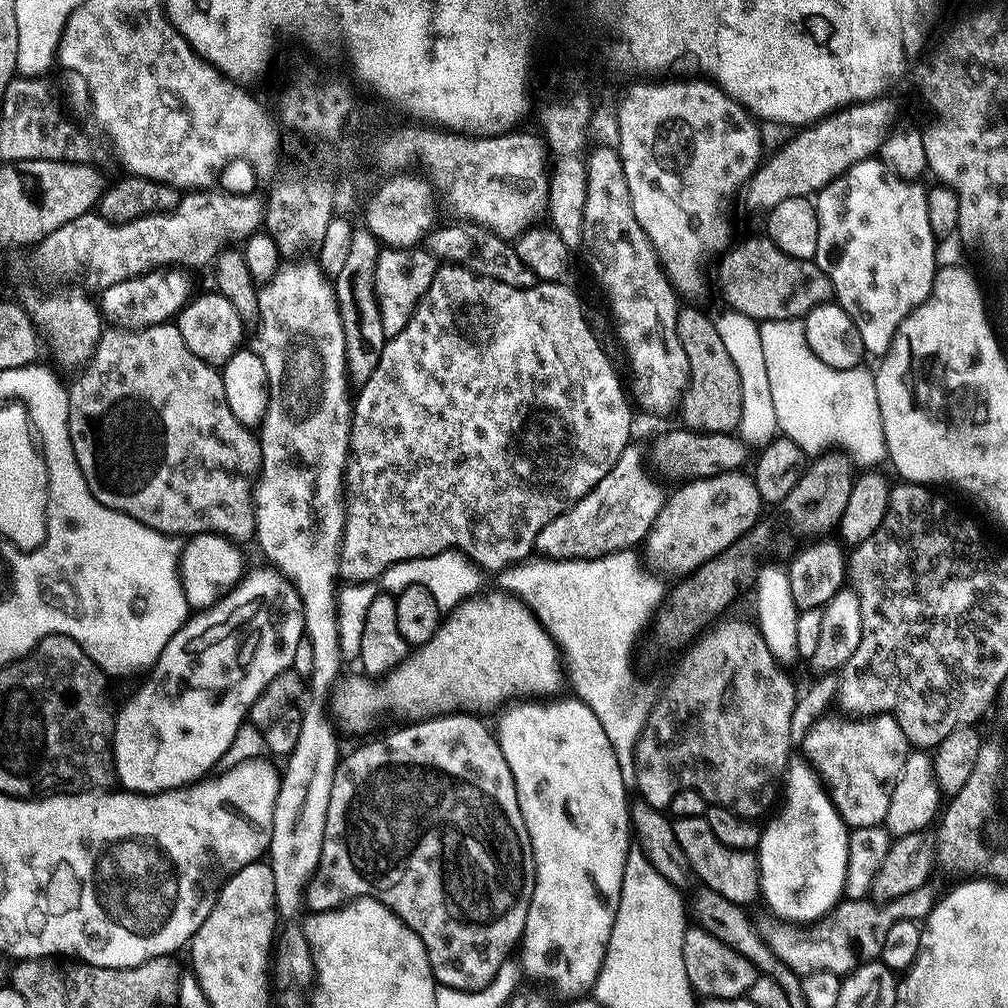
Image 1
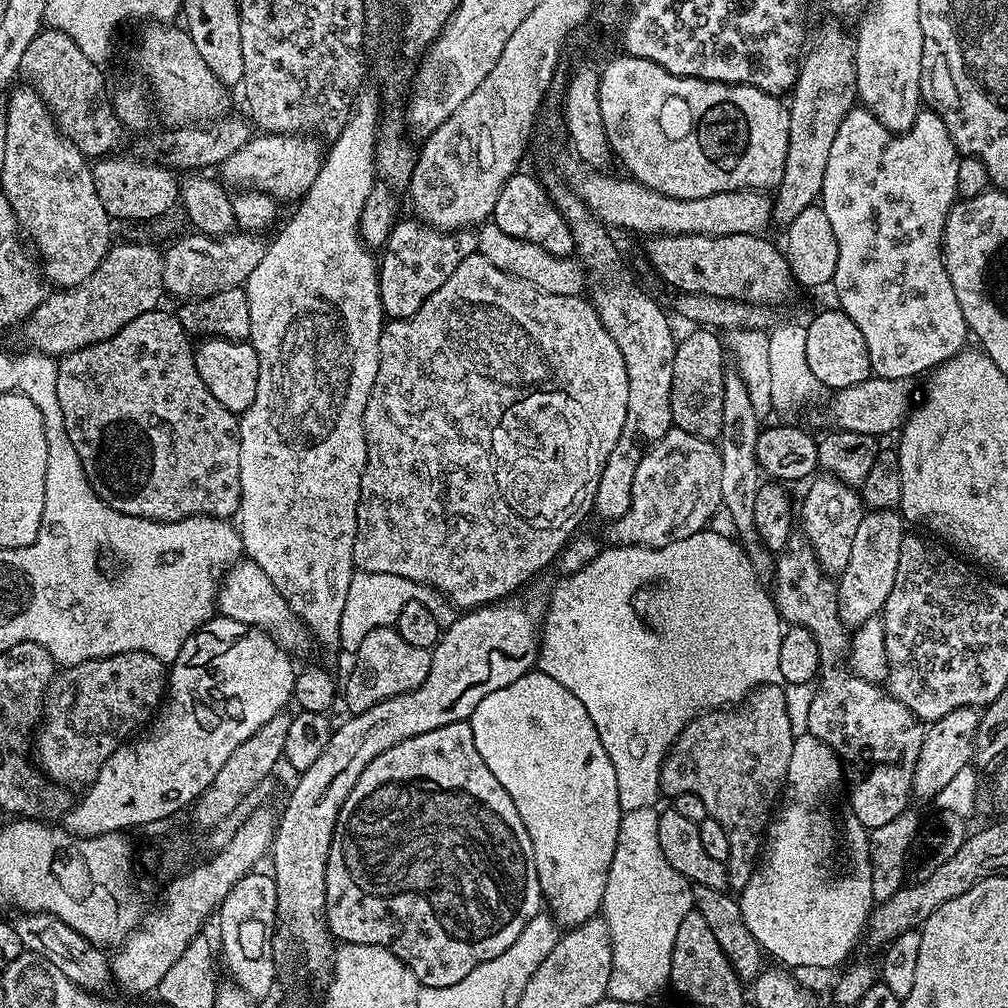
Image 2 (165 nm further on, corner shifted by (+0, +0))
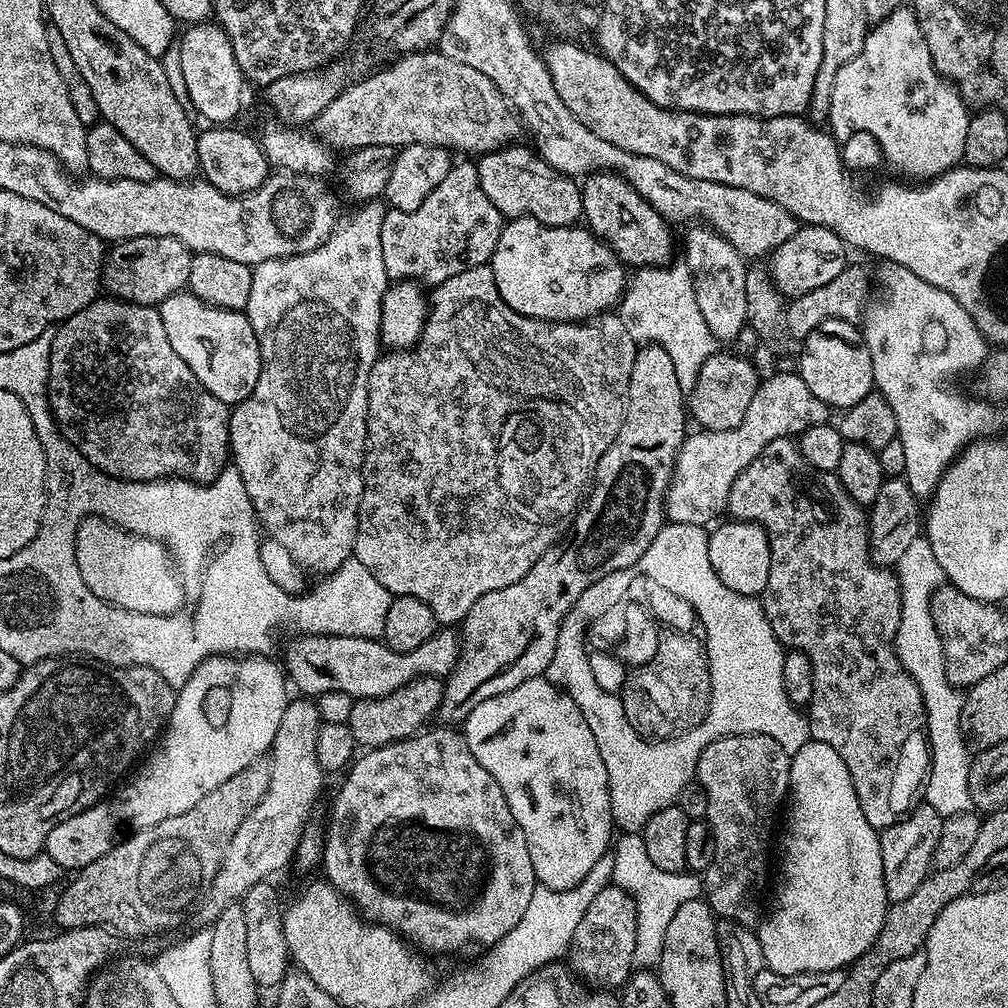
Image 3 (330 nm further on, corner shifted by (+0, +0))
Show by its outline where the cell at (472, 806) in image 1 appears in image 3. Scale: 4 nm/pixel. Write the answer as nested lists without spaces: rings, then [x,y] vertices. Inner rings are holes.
[[[452,726],[439,727],[429,727],[408,740],[399,740],[381,748],[369,748],[353,759],[343,777],[345,780],[341,782],[340,789],[336,792],[332,813],[328,816],[322,861],[322,872],[328,883],[335,886],[343,896],[347,896],[371,923],[382,924],[393,932],[399,932],[413,945],[421,944],[425,948],[423,951],[429,957],[452,956],[455,952],[476,952],[479,948],[481,950],[491,948],[503,936],[510,934],[514,926],[518,926],[518,918],[526,914],[530,894],[534,894],[538,886],[534,866],[530,862],[530,850],[526,846],[526,838],[518,822],[514,822],[514,814],[510,814],[510,806],[506,802],[506,794],[502,794],[502,786],[498,786],[498,782],[494,782],[486,766],[482,766],[482,762],[478,762],[478,758],[470,754],[470,746],[466,742],[463,731]]]

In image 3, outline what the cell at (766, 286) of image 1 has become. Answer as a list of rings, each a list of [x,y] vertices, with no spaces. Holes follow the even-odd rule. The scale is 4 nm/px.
[[[592,172],[583,177],[580,184],[583,223],[592,235],[599,236],[620,263],[633,269],[662,267],[673,263],[672,229],[673,225],[658,210],[639,196],[638,190],[628,180],[614,172]]]

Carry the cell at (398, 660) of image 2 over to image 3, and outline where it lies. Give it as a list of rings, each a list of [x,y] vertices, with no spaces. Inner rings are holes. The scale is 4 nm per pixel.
[[[420,676],[406,686],[373,700],[356,700],[354,710],[350,710],[347,725],[354,734],[361,749],[381,748],[399,740],[408,740],[417,735],[440,710],[444,697],[444,680],[439,676]]]

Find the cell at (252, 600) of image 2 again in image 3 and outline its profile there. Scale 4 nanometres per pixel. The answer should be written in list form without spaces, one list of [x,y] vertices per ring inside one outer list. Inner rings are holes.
[[[441,627],[413,652],[395,652],[379,639],[300,634],[285,650],[282,664],[291,687],[295,691],[297,688],[300,691],[297,693],[305,697],[315,698],[322,694],[330,694],[330,690],[342,690],[342,694],[350,694],[356,700],[373,700],[406,686],[420,676],[447,677],[456,667],[460,655],[457,633],[455,636],[452,632],[455,631],[451,627]]]

